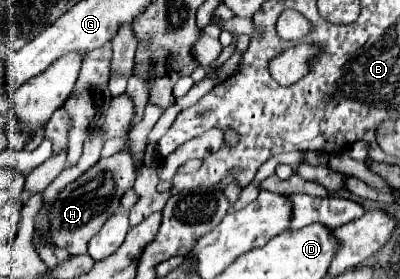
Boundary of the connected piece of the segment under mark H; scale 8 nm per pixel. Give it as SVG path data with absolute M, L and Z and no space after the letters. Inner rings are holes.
M120 150L110 158L100 158L90 170L86 170L80 178L70 182L58 198L48 208L48 230L46 232L34 232L32 244L50 244L52 248L64 248L72 256L86 254L86 246L90 238L102 228L102 224L108 220L110 214L114 214L120 208L120 198L126 190L134 184L134 166L128 150Z

